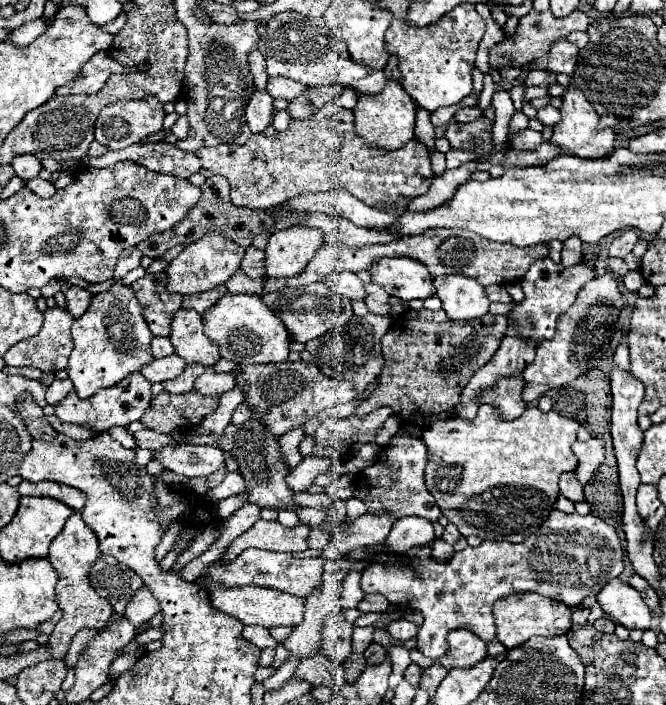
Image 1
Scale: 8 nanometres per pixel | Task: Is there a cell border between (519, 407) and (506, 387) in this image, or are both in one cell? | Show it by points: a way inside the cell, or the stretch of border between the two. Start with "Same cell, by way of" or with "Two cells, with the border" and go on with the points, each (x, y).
Same cell, by way of (508, 398)

